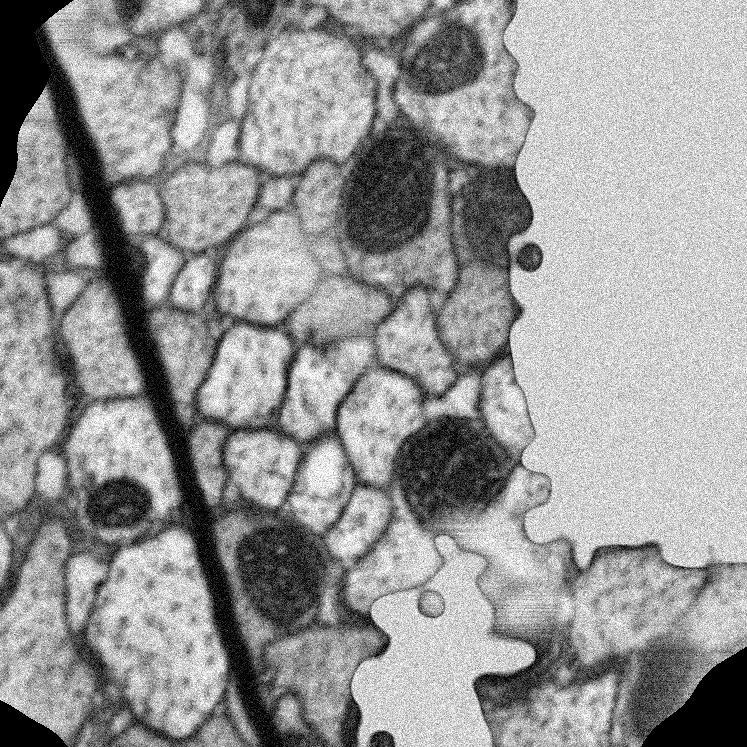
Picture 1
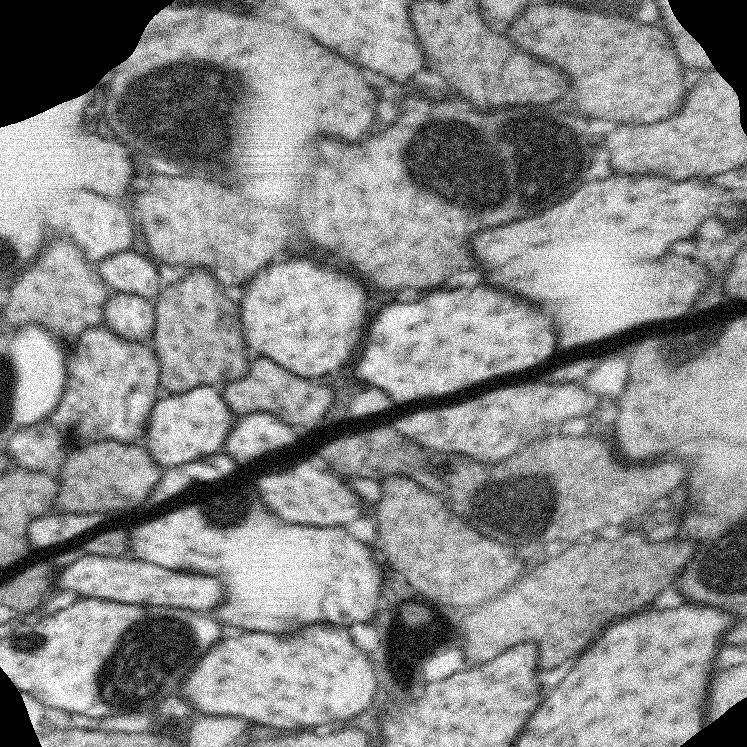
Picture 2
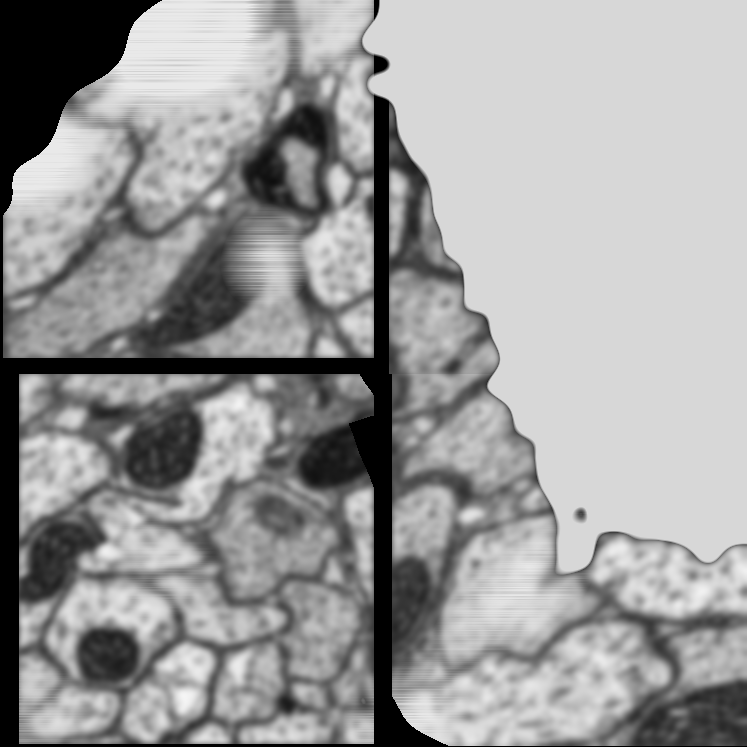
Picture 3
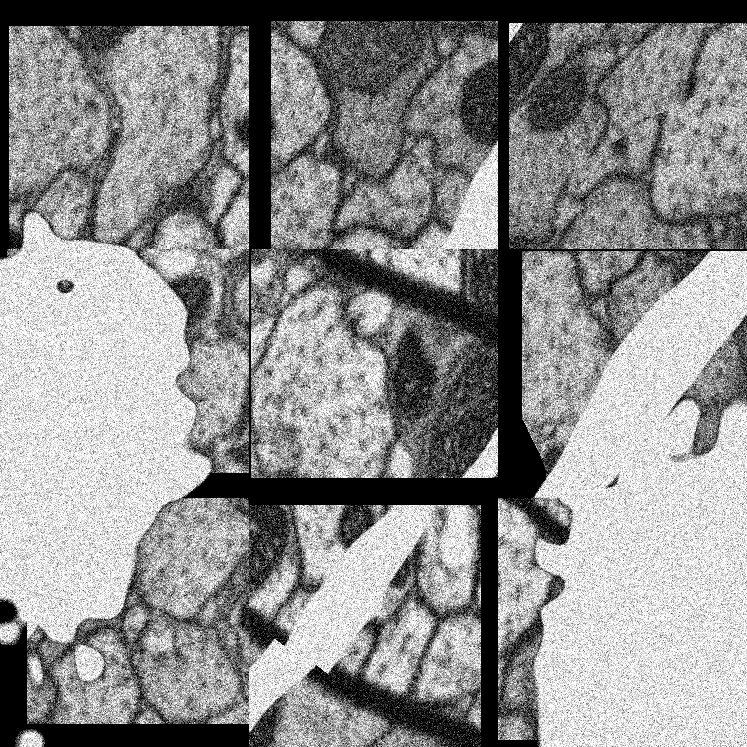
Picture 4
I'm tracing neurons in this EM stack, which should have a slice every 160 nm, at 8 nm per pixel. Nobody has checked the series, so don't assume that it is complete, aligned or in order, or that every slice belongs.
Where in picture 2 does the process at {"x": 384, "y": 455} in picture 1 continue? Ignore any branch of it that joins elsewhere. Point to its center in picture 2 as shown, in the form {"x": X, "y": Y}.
{"x": 213, "y": 524}

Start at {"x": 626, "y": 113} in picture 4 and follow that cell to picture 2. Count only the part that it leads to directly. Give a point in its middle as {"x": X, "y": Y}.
{"x": 492, "y": 410}

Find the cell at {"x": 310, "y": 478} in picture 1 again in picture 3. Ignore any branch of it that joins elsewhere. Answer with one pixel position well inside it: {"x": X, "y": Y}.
{"x": 74, "y": 710}

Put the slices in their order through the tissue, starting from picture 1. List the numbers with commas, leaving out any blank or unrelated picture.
1, 4, 3, 2

